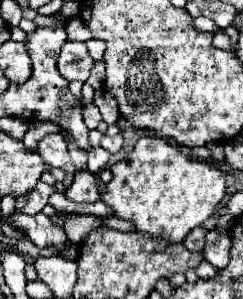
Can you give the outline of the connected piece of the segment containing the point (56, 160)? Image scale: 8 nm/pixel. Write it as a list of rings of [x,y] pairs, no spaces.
[[[52,133],[46,135],[40,143],[38,143],[38,155],[42,155],[42,161],[50,167],[60,167],[66,171],[64,177],[64,185],[68,187],[72,183],[74,177],[74,165],[70,161],[70,155],[66,151],[66,139],[62,133]]]

